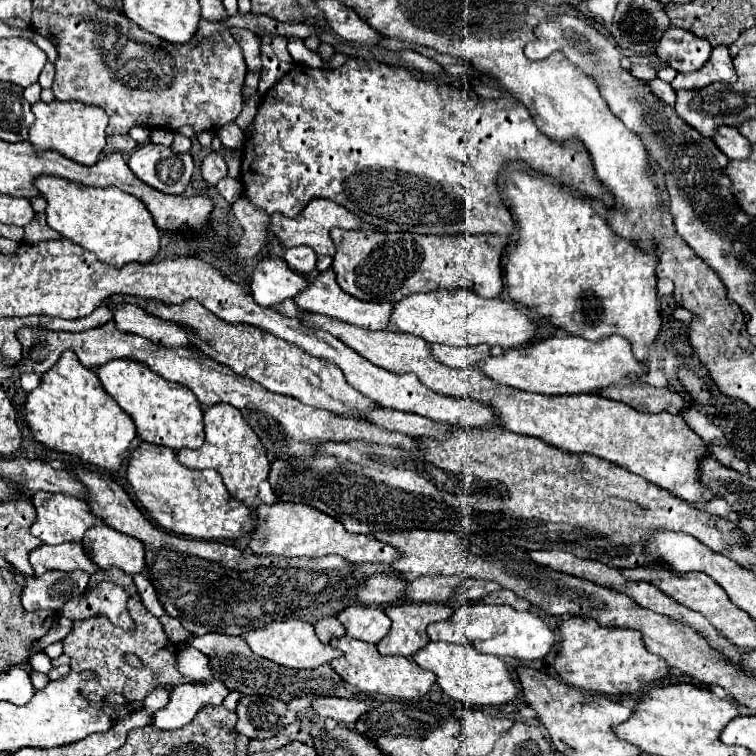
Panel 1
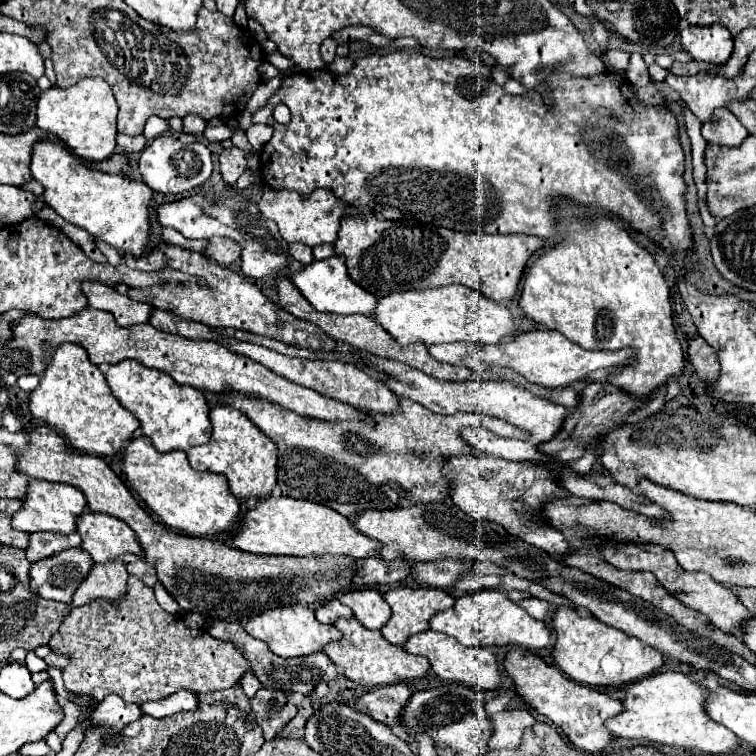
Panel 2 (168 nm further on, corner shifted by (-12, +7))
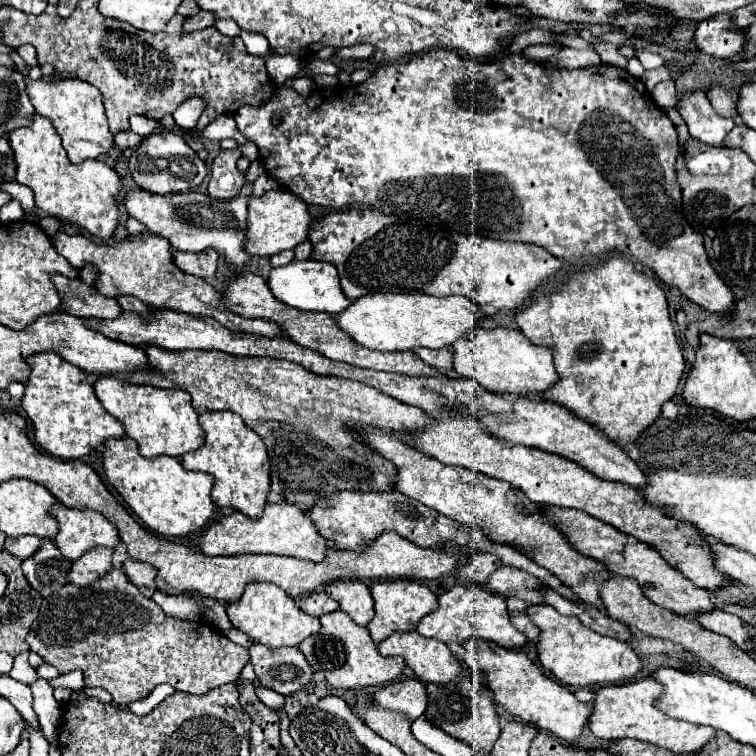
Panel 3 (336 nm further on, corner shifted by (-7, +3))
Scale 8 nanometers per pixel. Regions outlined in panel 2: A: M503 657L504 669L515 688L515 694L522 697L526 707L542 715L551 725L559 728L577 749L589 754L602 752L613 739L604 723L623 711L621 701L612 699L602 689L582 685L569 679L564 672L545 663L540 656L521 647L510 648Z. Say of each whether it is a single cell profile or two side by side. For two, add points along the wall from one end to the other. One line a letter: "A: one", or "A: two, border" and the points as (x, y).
A: one

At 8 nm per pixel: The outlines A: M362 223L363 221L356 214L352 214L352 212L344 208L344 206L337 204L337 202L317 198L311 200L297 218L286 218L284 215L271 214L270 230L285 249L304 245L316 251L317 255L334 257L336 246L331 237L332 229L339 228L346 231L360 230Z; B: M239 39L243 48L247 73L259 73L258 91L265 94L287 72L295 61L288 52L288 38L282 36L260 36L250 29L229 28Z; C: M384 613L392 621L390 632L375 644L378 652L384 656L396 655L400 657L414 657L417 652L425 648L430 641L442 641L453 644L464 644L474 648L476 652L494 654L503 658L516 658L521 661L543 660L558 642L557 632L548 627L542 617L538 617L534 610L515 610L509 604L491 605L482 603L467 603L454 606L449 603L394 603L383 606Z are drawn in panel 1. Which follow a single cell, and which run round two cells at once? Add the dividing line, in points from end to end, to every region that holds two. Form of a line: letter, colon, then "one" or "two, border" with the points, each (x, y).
A: one
B: two, border (261, 36), (261, 70), (258, 72)
C: two, border (456, 606), (453, 613), (447, 619), (433, 622), (426, 629), (427, 636), (431, 640)

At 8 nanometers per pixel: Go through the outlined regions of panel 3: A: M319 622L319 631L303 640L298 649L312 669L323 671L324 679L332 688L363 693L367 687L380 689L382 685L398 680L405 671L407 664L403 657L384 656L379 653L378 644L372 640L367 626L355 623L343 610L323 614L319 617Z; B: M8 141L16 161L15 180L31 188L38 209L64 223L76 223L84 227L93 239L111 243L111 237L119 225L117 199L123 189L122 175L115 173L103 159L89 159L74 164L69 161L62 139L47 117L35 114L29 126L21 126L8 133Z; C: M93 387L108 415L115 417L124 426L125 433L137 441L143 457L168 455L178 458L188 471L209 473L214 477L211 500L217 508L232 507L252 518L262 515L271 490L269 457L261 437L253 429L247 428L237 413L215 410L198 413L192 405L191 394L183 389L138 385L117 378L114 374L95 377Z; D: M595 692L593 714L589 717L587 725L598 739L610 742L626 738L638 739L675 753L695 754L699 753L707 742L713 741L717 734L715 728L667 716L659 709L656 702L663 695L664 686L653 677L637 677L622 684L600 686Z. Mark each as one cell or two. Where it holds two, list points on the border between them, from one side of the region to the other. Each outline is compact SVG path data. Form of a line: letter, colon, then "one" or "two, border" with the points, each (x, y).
A: one
B: one
C: two, border (199, 413), (198, 424), (204, 432), (204, 442), (195, 450), (185, 452), (178, 458)
D: one

